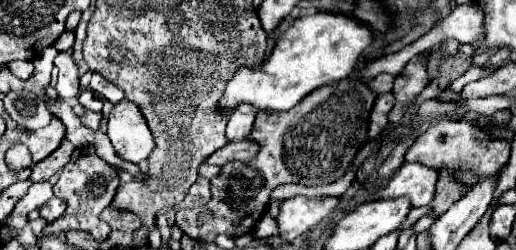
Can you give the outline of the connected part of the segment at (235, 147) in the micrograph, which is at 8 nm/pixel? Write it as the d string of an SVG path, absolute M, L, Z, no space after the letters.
M247 140L241 142L229 142L227 146L223 146L221 150L213 152L213 156L207 158L207 164L225 164L229 160L251 160L251 156L255 156L259 152L259 146Z

